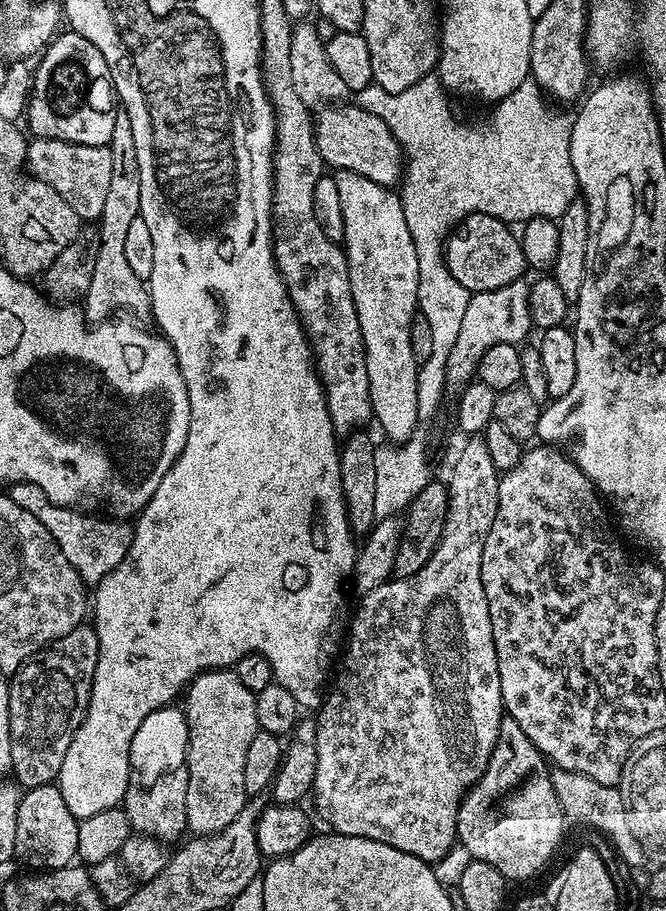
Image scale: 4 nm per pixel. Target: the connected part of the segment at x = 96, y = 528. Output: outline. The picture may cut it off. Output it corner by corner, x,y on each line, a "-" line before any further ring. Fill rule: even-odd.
13,484
10,488
12,500
22,506
22,510
28,510
46,526
50,532
50,538
58,546
58,550
78,570
78,574
83,578
85,585
95,586
99,584
110,570
118,566
126,558
126,554
132,545
133,525
128,522
104,522
108,524
95,524
95,519
86,518
85,513
74,508
63,508
46,498
42,490
33,484

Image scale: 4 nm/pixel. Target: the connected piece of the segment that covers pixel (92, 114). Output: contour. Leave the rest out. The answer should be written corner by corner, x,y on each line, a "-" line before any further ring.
64,30
43,49
39,60
40,65
30,78
27,131
32,131
33,137
45,136
82,146
106,146
110,134
114,134
118,101
116,89
112,87
110,66
106,66
102,50
98,50
94,42
82,38
82,34

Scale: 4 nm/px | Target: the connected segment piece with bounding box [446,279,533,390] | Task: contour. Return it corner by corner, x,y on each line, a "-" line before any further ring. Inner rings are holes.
523,279
510,282
510,286
498,286
498,290
471,293
468,297
466,315
463,316
462,326
458,330
458,342
454,342
454,347
450,350
450,358
446,358
446,382
448,383
448,388
463,390
473,383
478,362
482,358
482,354
486,354
486,350
490,350
490,346
495,344
519,345
524,342
520,340
526,339
528,332
531,333
532,331
532,319
528,309
528,284

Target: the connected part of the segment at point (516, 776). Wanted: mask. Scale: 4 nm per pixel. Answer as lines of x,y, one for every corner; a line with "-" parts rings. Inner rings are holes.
505,718
500,721
500,733
488,769
461,799
456,819
456,839
459,847
464,847
471,859
490,862
490,866
494,866
494,870
502,873
504,879
509,882
528,880
531,876
538,875
547,866
548,859
555,854
556,847
564,836
566,817
554,794
549,768
548,761
536,749
534,742
530,742
530,738
522,734
522,726
518,726
518,722
511,718

